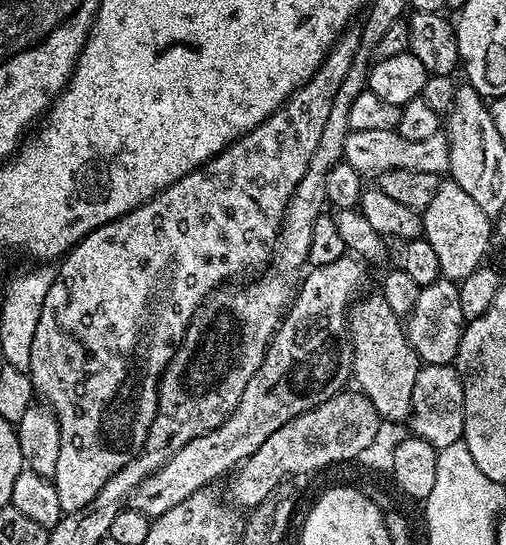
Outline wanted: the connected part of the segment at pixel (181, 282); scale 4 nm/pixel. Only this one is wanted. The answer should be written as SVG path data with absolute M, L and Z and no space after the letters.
M349 30L337 37L333 49L325 55L325 60L319 70L304 84L294 96L289 97L287 103L279 110L266 118L255 130L241 136L234 144L222 150L218 156L213 157L201 168L196 168L191 174L179 178L171 187L165 188L157 195L152 196L145 204L140 204L126 216L112 220L109 224L99 226L91 234L87 234L74 248L70 248L60 261L61 272L53 277L51 290L47 290L47 298L43 310L39 314L39 326L35 326L35 342L31 342L31 362L28 376L38 397L41 396L46 405L52 408L59 422L59 462L55 462L55 474L51 477L55 490L59 490L59 502L62 513L78 512L131 458L136 456L145 446L149 437L149 427L157 413L157 390L161 383L161 374L173 356L175 346L181 343L181 337L193 321L198 308L205 303L209 293L214 288L222 287L236 281L244 272L257 268L260 264L268 265L275 252L277 235L281 232L282 221L289 205L289 199L295 194L303 174L307 174L307 162L311 162L311 154L315 154L315 145L323 134L323 126L331 114L331 102L335 102L335 94L339 94L339 86L343 86L343 78L347 78L347 70L351 70L351 62L355 58L355 50L361 41L360 31Z

